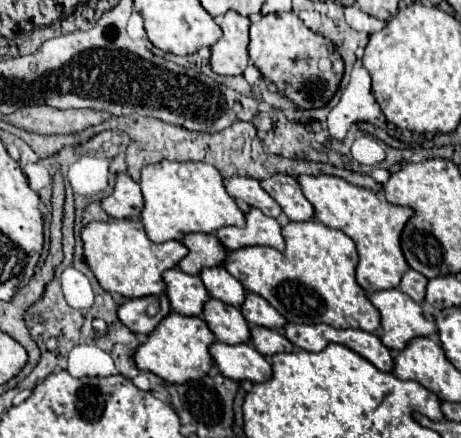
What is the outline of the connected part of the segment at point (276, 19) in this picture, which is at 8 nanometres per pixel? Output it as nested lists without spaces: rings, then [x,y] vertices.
[[[293,12],[265,14],[257,24],[251,24],[249,58],[283,96],[303,110],[325,106],[343,78],[343,60],[335,54],[333,44],[311,32]]]

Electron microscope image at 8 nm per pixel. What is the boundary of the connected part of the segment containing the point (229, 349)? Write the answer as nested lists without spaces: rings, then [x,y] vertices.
[[[213,342],[209,346],[209,354],[221,370],[221,374],[231,380],[259,382],[271,376],[271,364],[251,344],[231,346],[223,342]]]

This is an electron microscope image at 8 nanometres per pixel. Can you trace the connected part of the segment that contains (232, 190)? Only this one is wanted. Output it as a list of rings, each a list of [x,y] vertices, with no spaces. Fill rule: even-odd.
[[[231,176],[223,180],[225,190],[235,198],[235,200],[243,200],[245,204],[249,204],[251,208],[261,210],[265,216],[277,218],[281,214],[279,204],[259,186],[259,182],[255,178],[247,178],[247,176]]]

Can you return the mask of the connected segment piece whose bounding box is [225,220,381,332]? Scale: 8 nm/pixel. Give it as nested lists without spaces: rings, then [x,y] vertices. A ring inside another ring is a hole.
[[[315,220],[287,222],[281,232],[285,238],[283,252],[269,246],[239,248],[227,254],[227,272],[237,278],[245,290],[261,294],[287,322],[325,322],[335,328],[377,332],[381,326],[379,312],[355,280],[355,242],[341,230],[333,230]]]

